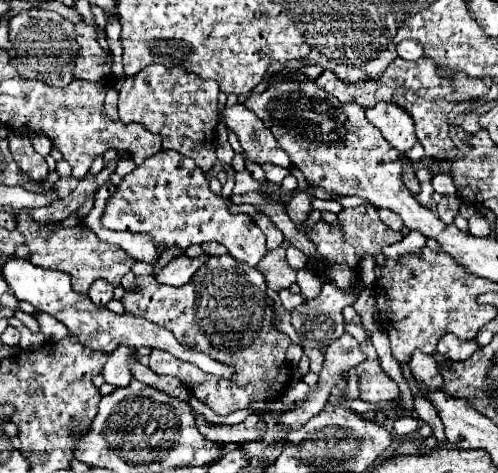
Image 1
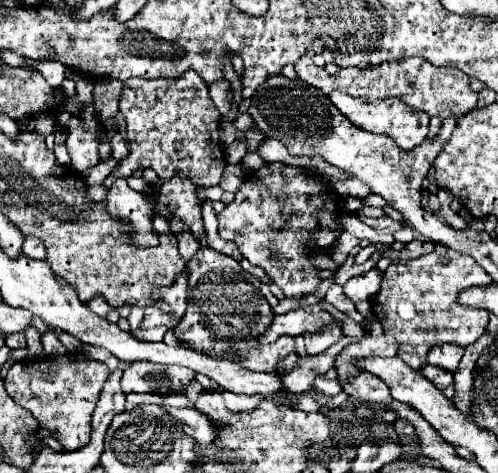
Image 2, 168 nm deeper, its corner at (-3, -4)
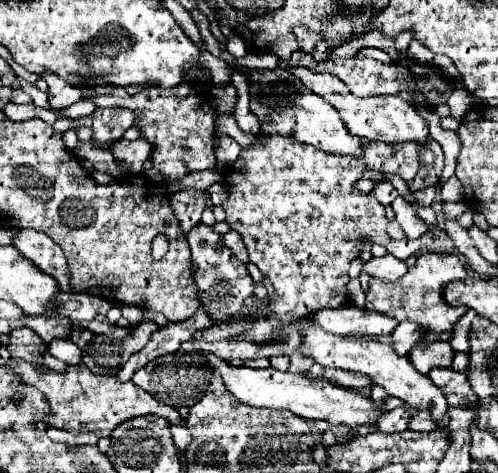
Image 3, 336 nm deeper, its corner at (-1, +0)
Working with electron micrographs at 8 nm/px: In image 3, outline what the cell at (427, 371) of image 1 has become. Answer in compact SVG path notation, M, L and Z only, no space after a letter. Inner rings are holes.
M432 369L432 373L428 375L442 389L448 405L472 405L472 409L476 409L478 399L470 389L470 383L464 373L458 373L454 369Z

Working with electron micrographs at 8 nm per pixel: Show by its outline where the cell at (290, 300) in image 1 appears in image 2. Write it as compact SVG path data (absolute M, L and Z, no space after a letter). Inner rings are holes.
M316 303L316 305L300 307L286 315L274 317L272 325L262 333L262 337L258 337L258 341L272 343L282 335L296 337L296 335L304 335L304 333L322 333L330 327L342 327L342 321L334 319L324 307L320 307Z

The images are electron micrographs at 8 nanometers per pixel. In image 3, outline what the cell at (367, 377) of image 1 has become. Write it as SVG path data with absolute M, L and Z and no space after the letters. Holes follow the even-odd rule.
M324 369L324 379L346 389L362 389L362 393L372 385L372 379L364 377L364 373L352 373L344 369Z

